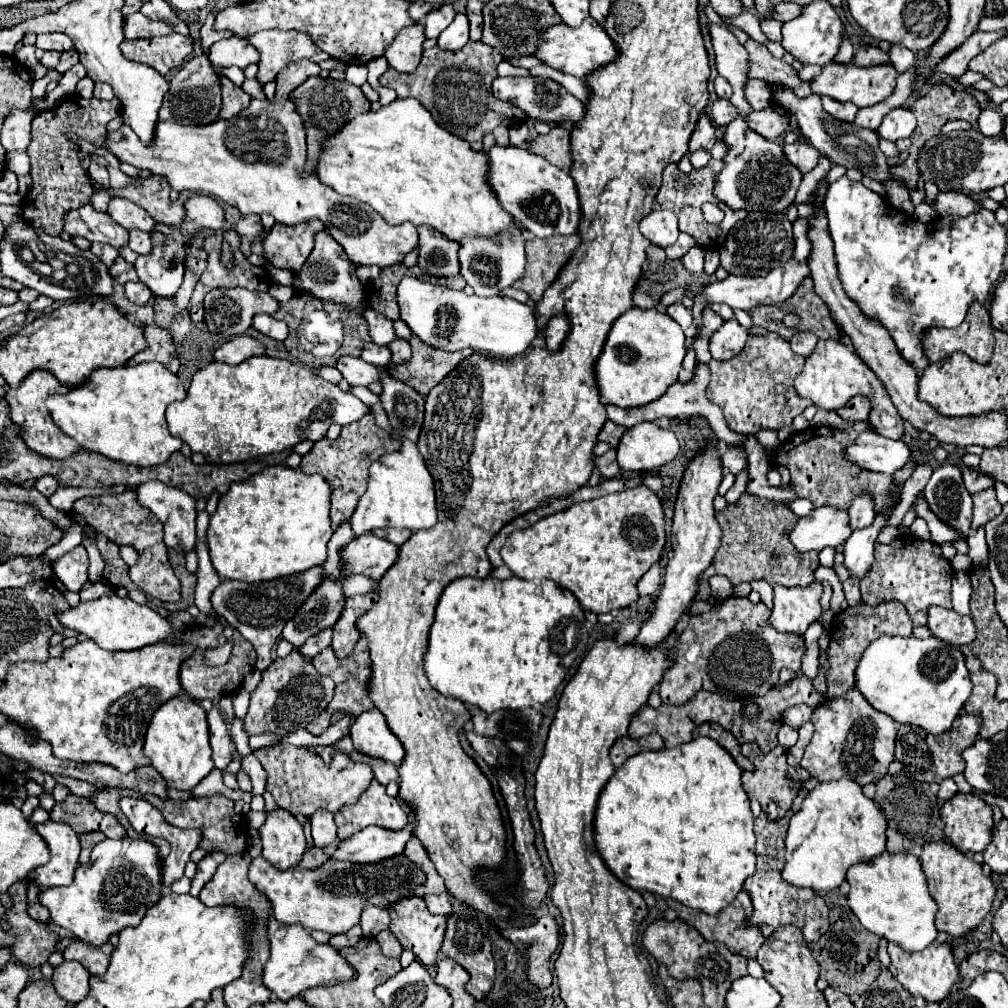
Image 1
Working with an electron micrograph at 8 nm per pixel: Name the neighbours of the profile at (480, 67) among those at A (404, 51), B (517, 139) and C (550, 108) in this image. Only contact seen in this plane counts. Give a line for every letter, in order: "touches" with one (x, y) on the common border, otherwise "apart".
A: touches (412, 71)
B: touches (516, 124)
C: touches (506, 100)

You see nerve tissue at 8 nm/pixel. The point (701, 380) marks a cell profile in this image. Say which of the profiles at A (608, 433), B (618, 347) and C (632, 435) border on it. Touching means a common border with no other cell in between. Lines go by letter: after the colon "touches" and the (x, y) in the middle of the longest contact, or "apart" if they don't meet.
A: touches (616, 423)
B: touches (644, 403)
C: touches (641, 422)

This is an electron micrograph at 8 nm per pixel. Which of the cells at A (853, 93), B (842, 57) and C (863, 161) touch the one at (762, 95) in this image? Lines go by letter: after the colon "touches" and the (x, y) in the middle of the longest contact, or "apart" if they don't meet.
A: apart
B: apart
C: touches (772, 94)

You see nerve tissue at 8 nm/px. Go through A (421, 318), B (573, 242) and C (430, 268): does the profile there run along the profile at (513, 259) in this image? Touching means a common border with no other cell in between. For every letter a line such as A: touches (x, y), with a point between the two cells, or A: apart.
A: touches (486, 296)
B: touches (524, 265)
C: touches (459, 258)

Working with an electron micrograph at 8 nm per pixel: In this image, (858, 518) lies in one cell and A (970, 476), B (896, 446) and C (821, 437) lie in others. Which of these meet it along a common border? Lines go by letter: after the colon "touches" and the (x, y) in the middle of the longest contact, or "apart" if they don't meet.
A: apart
B: apart
C: touches (871, 499)

